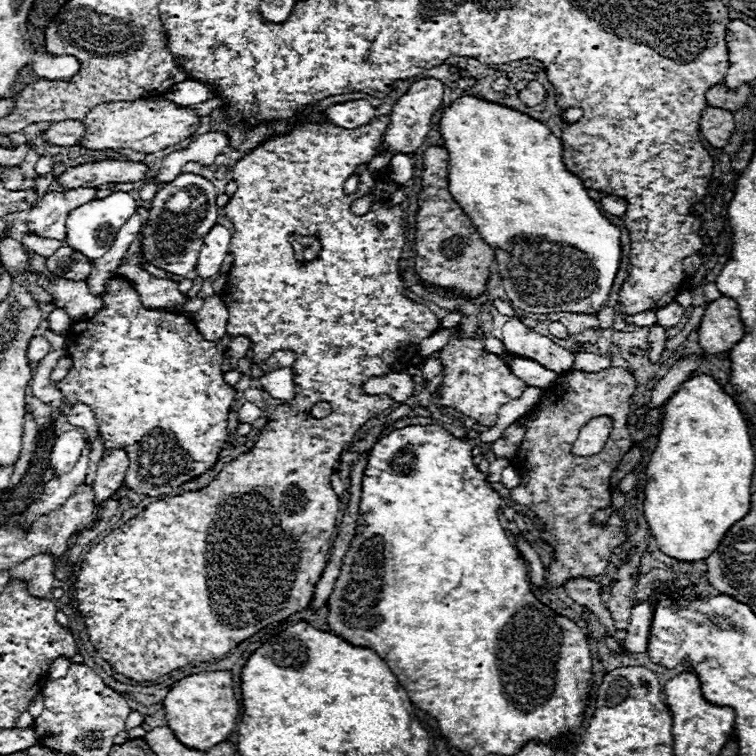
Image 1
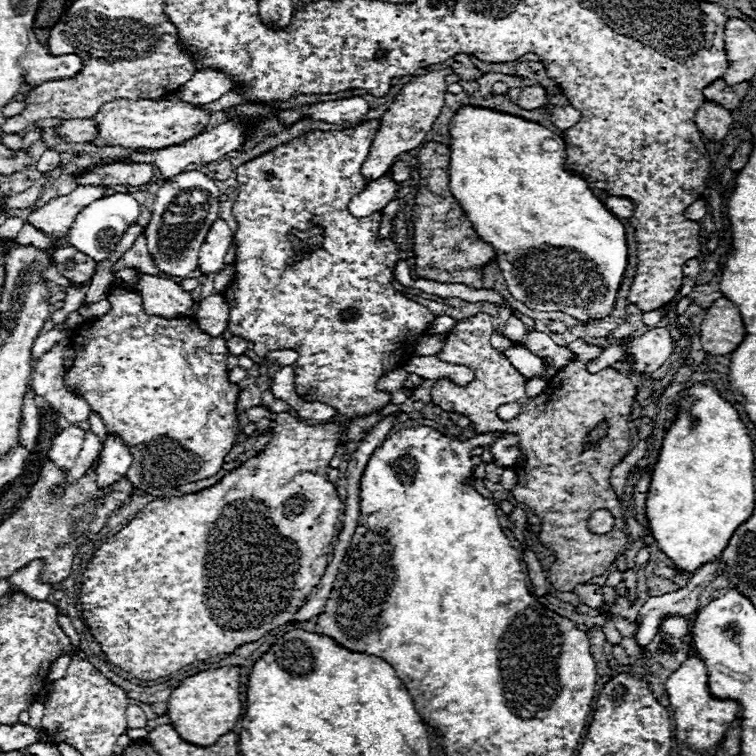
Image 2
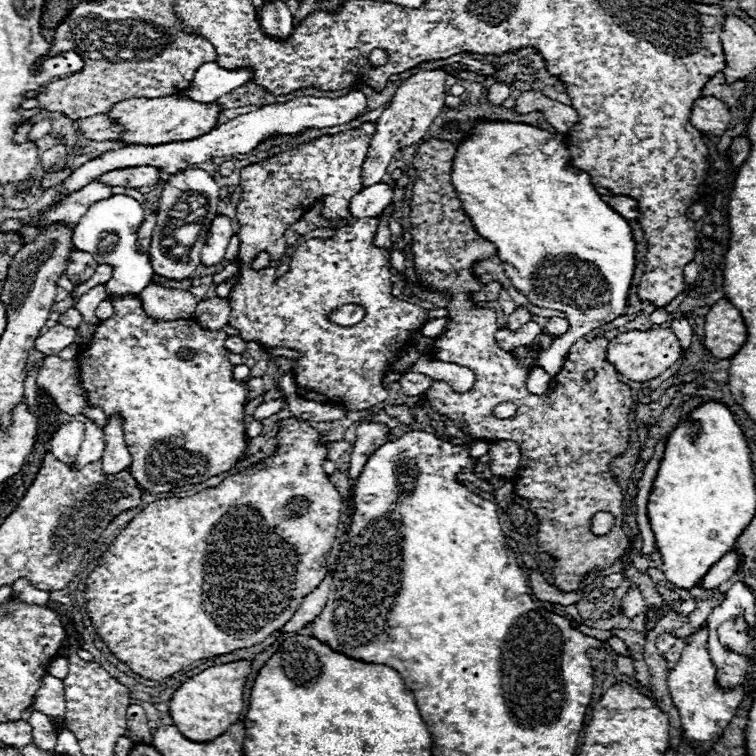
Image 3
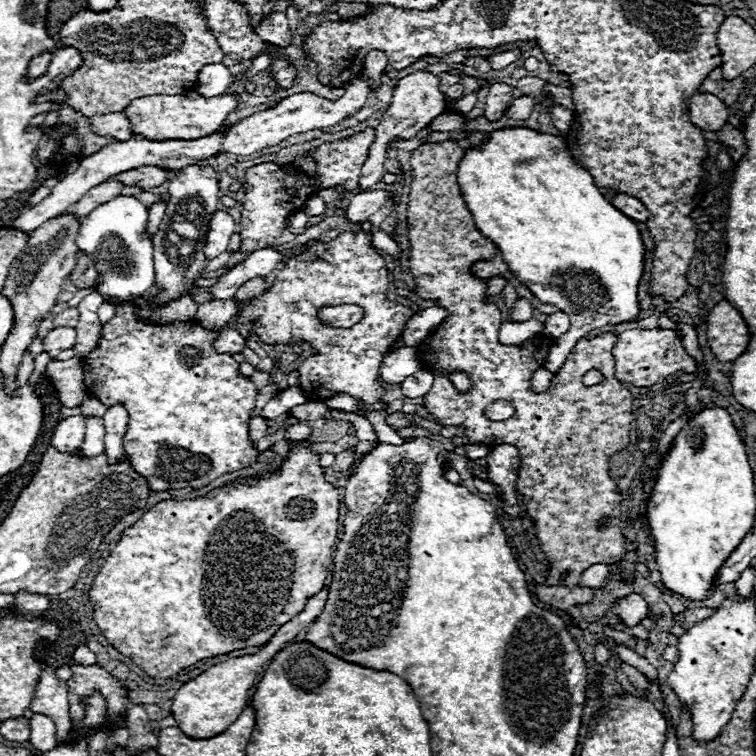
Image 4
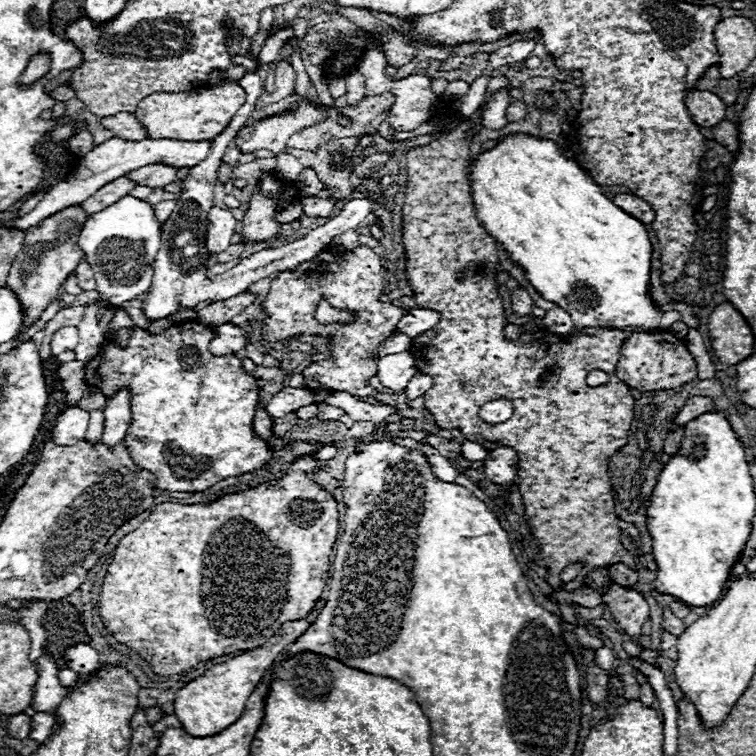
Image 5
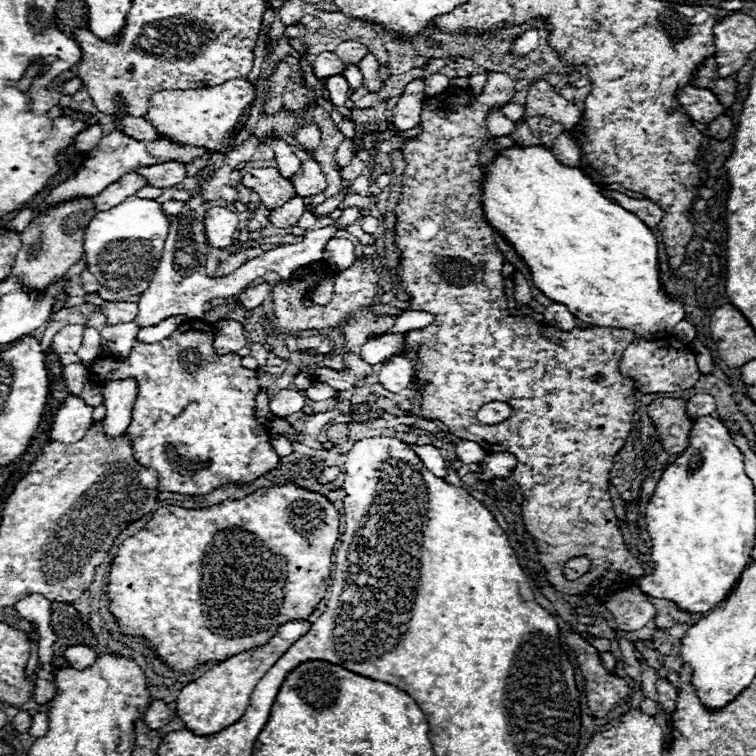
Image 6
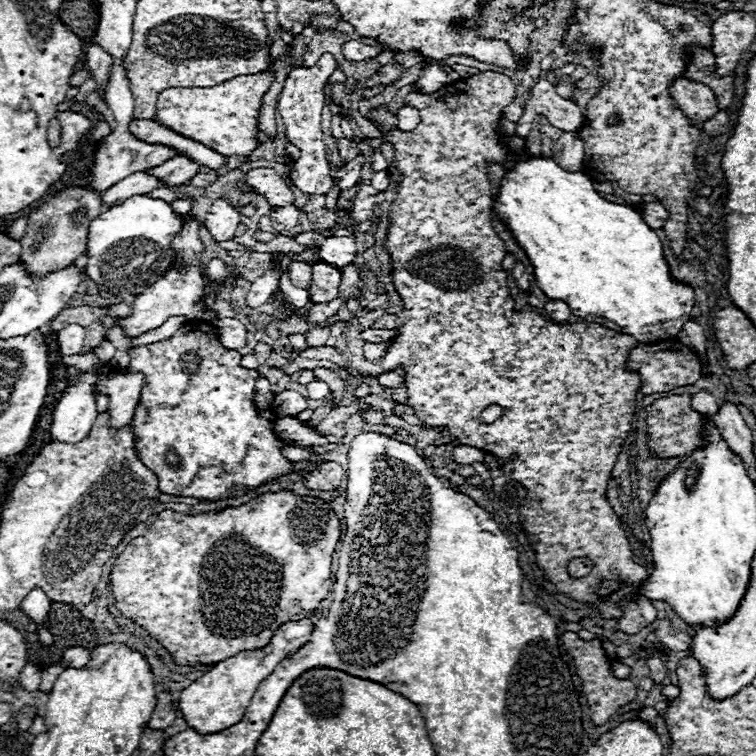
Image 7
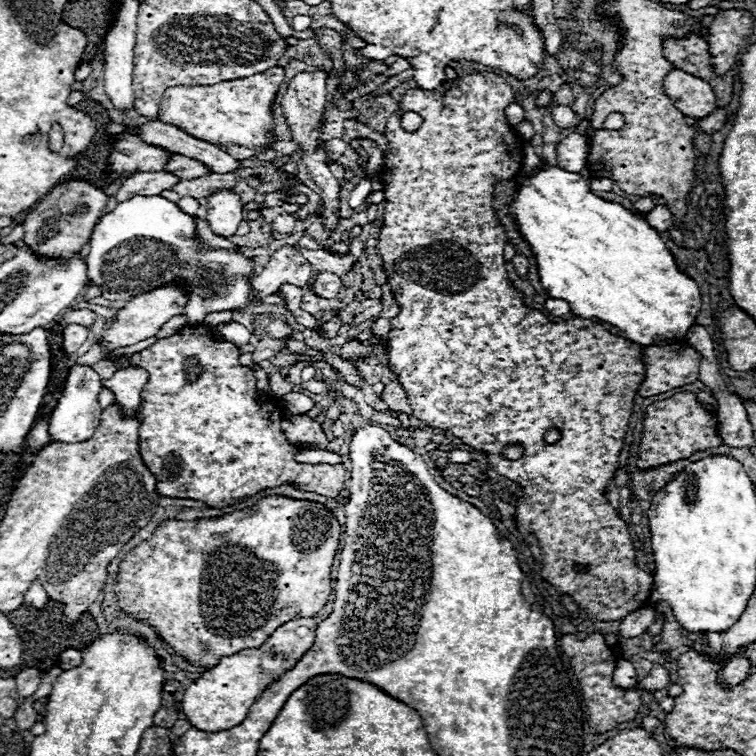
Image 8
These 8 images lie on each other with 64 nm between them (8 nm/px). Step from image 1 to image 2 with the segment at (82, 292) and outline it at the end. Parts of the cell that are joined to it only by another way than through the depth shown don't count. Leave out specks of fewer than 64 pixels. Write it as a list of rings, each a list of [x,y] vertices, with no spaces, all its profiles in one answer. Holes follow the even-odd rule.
[[[100,300],[100,302],[94,302],[94,304],[90,304],[90,306],[80,304],[80,308],[78,308],[76,312],[78,312],[80,316],[84,316],[86,320],[90,320],[90,318],[100,318],[100,316],[104,316],[108,310],[110,310],[108,300]]]

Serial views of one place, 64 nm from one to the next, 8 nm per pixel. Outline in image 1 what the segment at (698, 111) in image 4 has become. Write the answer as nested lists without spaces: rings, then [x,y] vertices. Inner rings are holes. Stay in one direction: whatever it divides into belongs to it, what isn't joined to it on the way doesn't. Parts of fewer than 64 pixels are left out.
[[[706,106],[700,118],[700,132],[714,148],[724,148],[734,132],[734,116],[728,110]]]

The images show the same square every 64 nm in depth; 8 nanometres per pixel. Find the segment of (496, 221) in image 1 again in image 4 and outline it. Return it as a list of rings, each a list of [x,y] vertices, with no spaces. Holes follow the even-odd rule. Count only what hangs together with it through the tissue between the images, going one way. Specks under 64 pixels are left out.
[[[530,128],[494,130],[484,144],[464,150],[456,174],[466,208],[472,212],[482,236],[498,246],[510,272],[532,290],[542,304],[552,304],[568,312],[570,329],[553,340],[544,364],[546,370],[558,372],[576,340],[586,332],[606,324],[626,322],[640,312],[636,294],[642,276],[644,246],[638,226],[600,194],[592,176],[572,160],[562,136],[542,134]]]

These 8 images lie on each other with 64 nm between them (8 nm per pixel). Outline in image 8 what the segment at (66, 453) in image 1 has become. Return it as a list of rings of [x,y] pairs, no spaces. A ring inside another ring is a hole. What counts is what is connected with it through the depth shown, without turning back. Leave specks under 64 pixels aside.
[[[74,364],[70,368],[64,392],[62,392],[58,404],[52,412],[52,418],[50,418],[50,438],[54,442],[70,442],[72,444],[72,442],[88,440],[94,434],[96,426],[100,424],[100,414],[102,414],[102,408],[96,398],[100,390],[102,390],[100,376],[90,366]]]

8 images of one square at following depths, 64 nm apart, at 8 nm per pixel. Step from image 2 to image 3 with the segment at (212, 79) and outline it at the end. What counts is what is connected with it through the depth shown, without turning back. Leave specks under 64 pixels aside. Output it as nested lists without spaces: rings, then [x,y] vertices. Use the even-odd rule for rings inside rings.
[[[206,62],[196,70],[192,84],[184,90],[184,94],[190,96],[192,100],[210,104],[210,102],[216,102],[220,96],[232,92],[234,88],[246,84],[250,80],[250,76],[252,76],[252,72],[248,72],[248,70],[228,72],[228,70],[220,68],[216,62]]]

